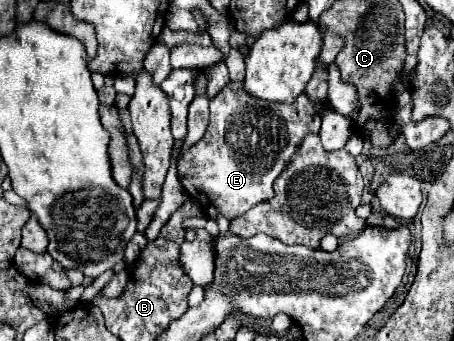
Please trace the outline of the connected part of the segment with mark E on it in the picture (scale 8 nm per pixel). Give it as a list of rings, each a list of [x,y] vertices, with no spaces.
[[[228,83],[210,99],[210,123],[200,141],[178,157],[178,181],[196,199],[206,217],[240,217],[260,201],[274,197],[274,179],[286,169],[300,139],[320,131],[320,115],[314,103],[300,95],[296,103],[264,103],[244,95],[242,83]]]

